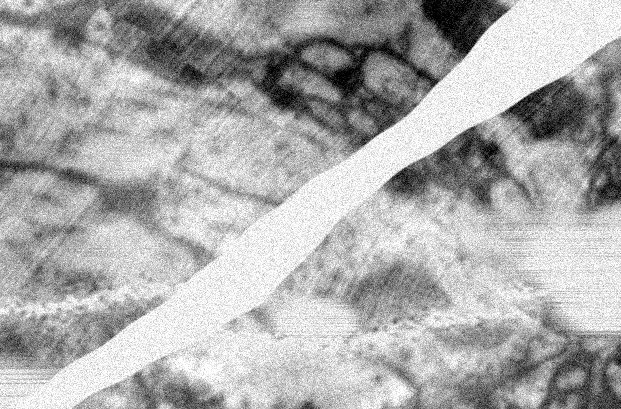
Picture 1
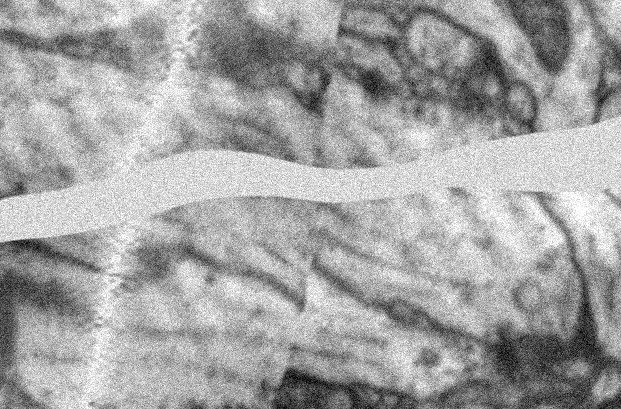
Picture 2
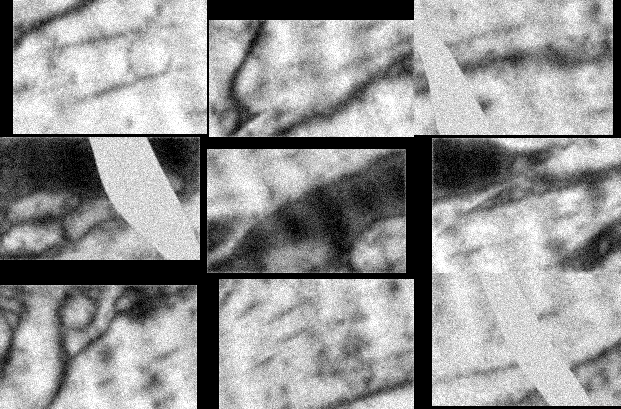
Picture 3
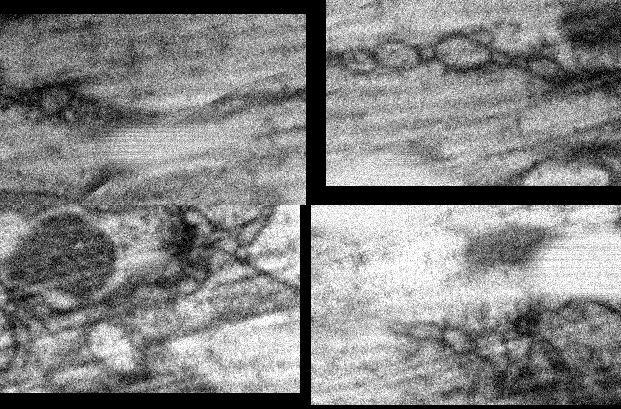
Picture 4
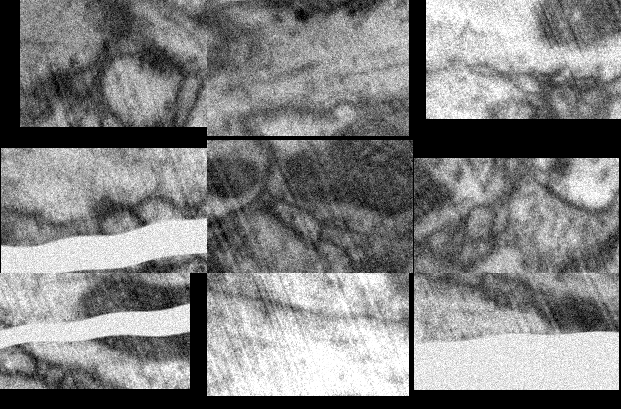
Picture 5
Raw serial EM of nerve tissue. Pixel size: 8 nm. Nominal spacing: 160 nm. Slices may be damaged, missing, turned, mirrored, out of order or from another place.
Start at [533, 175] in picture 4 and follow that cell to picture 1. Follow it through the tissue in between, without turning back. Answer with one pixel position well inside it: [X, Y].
[509, 201]

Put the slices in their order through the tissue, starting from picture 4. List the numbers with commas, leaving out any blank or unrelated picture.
4, 5, 1, 2, 3

